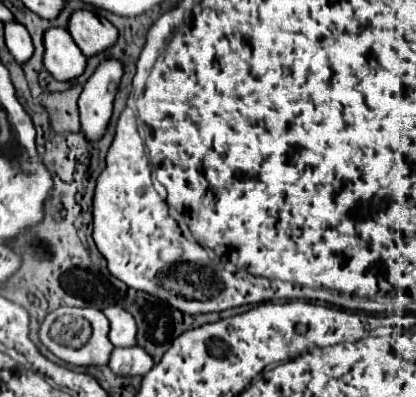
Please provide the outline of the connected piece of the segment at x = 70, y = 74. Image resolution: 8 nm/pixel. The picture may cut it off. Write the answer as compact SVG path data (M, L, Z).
M52 27L44 33L42 65L58 81L70 81L82 75L86 67L86 57L64 27Z

